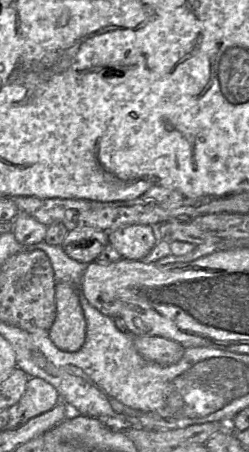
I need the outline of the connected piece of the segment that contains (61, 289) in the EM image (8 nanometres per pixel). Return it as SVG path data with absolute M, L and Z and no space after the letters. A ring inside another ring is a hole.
M66 282L56 284L56 317L49 329L52 342L61 350L78 351L85 343L87 323L78 292Z

